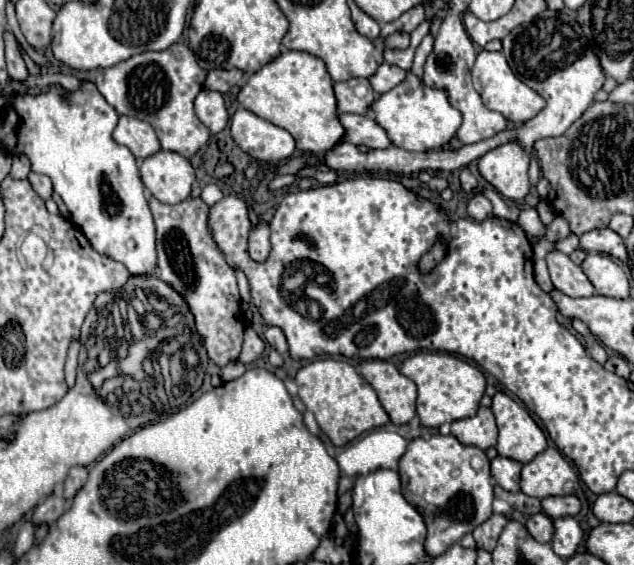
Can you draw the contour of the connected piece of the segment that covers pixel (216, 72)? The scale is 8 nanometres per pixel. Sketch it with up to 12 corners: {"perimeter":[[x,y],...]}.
{"perimeter":[[212,69],[204,87],[228,93],[238,79],[240,69]]}

